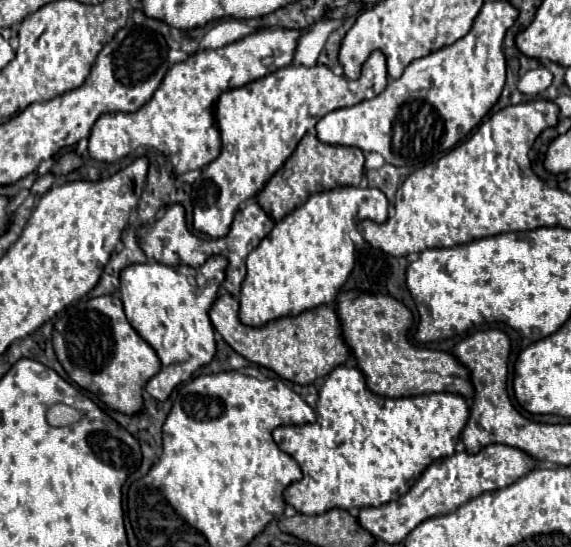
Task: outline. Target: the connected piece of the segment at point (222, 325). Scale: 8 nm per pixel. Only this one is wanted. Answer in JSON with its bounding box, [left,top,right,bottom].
[209,295,351,385]

